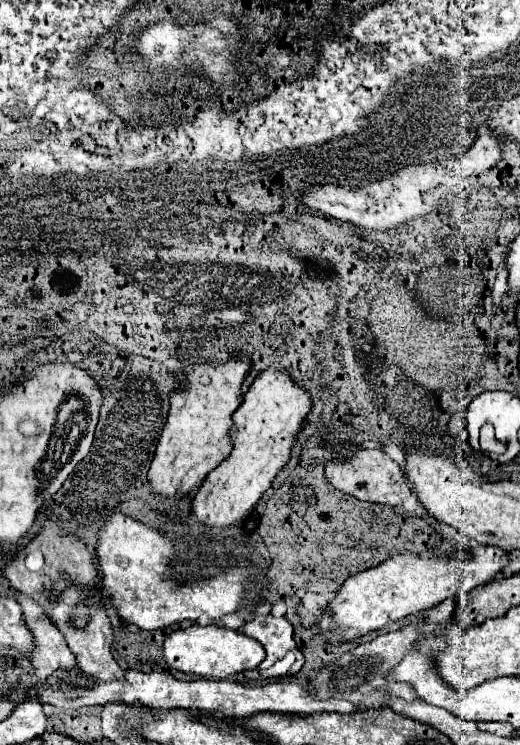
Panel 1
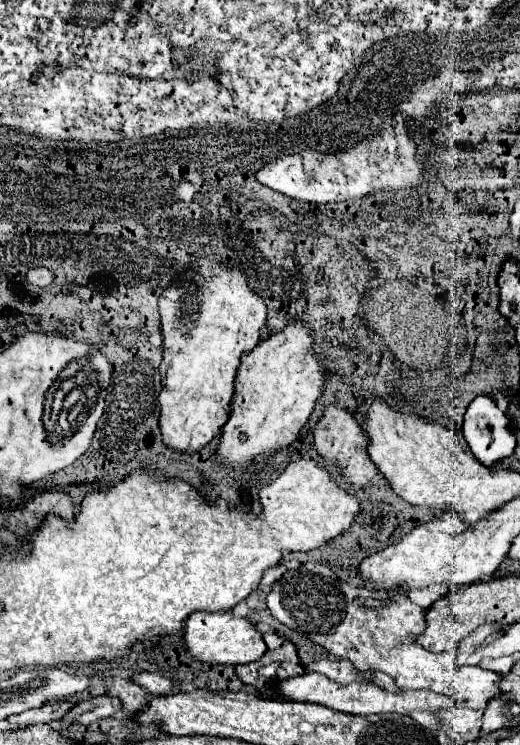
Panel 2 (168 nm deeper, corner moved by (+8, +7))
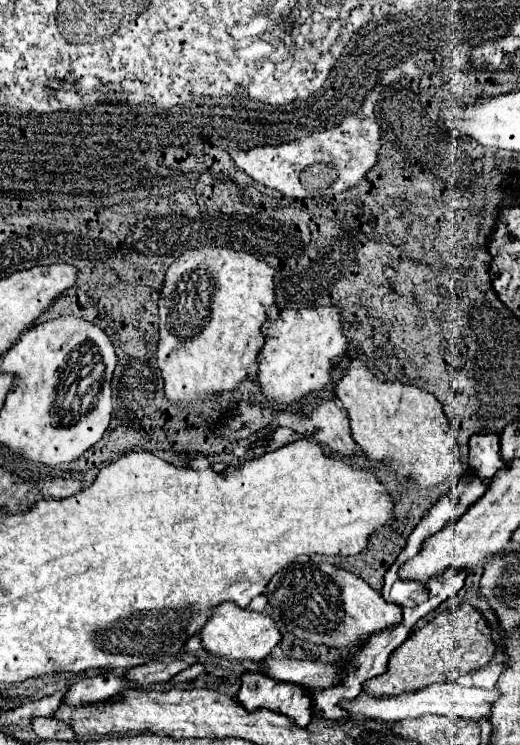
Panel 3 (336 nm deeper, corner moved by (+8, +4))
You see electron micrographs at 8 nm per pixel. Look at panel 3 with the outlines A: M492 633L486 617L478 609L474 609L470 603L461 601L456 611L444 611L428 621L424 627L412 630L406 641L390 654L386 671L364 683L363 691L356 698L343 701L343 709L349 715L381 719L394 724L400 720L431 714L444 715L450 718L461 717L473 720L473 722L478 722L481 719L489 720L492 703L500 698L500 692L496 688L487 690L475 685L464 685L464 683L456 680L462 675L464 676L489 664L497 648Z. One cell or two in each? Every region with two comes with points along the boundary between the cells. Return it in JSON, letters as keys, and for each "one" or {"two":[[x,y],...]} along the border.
{"A":{"two":[[455,680],[435,682],[416,690],[391,695],[369,694],[363,690]]}}

